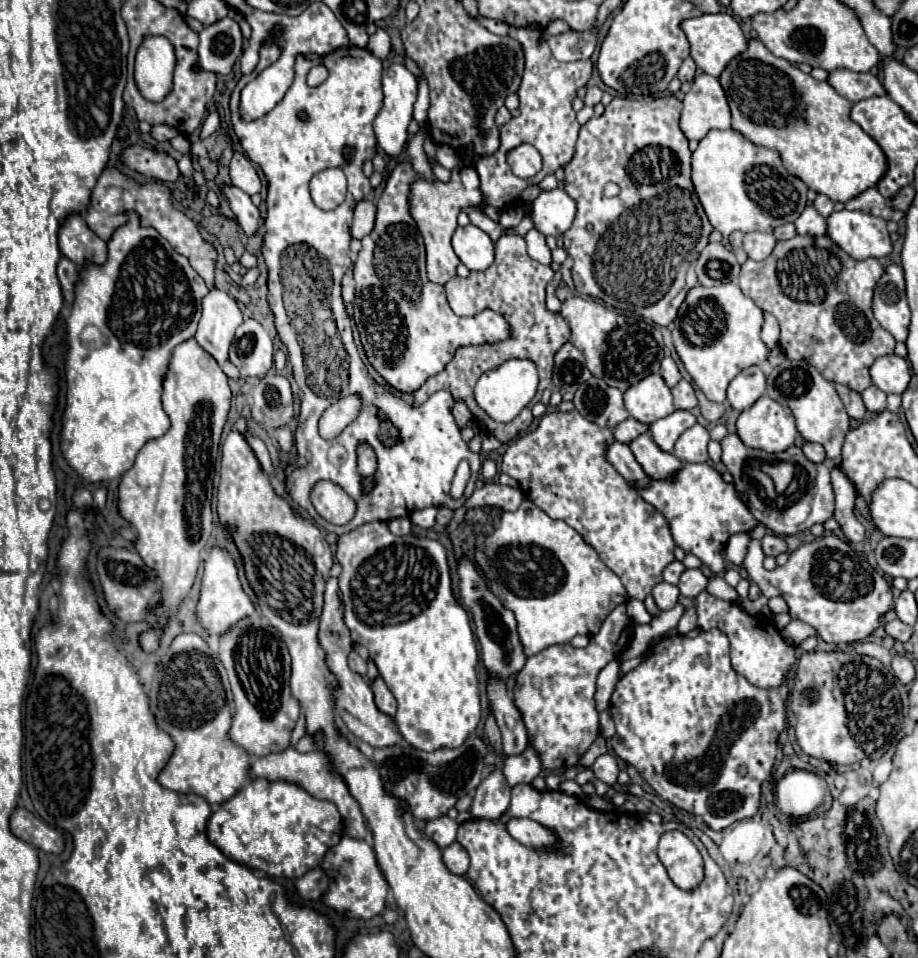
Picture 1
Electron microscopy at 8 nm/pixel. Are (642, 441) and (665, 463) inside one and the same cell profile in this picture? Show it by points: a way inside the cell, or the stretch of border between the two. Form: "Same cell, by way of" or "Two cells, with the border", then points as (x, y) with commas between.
Same cell, by way of (653, 452)

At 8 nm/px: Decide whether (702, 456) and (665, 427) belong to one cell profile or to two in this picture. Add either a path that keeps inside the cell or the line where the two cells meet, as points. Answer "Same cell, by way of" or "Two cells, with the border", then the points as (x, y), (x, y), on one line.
Two cells, with the border (673, 453), (678, 438), (688, 428), (692, 428), (692, 426), (701, 421)

